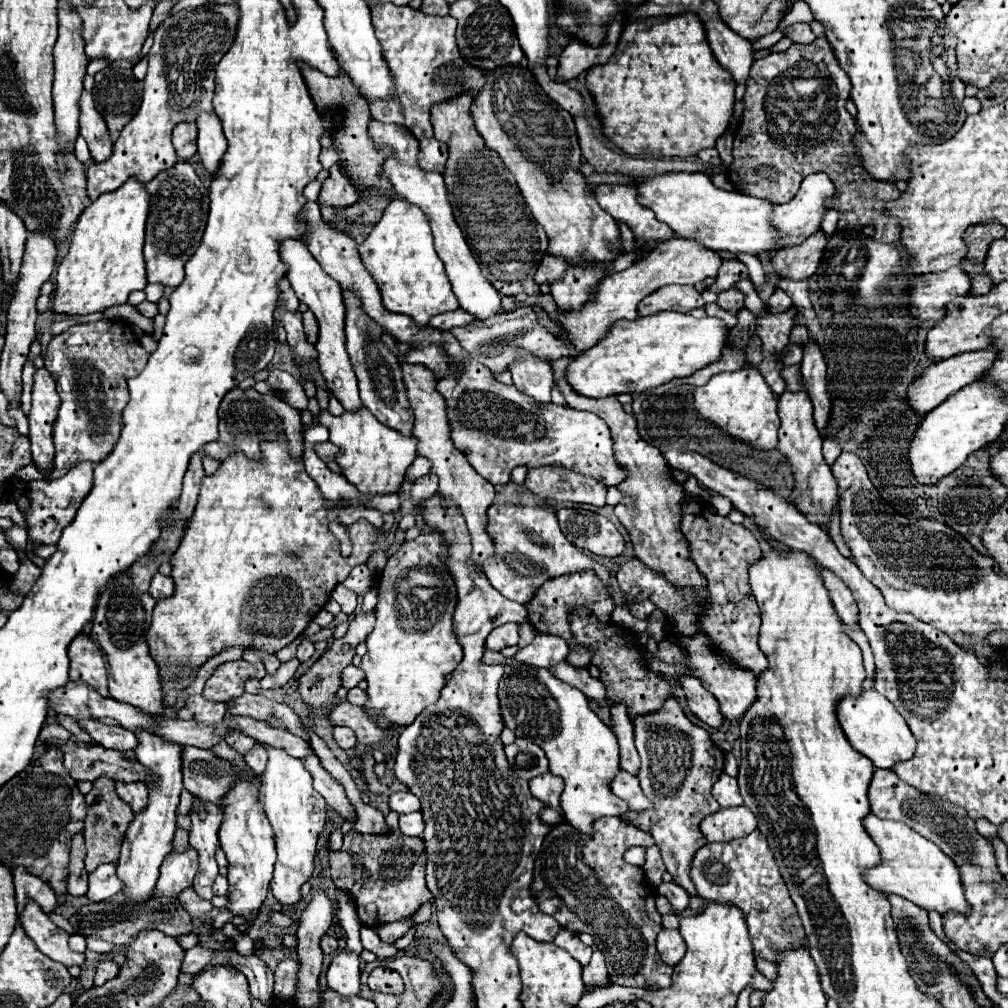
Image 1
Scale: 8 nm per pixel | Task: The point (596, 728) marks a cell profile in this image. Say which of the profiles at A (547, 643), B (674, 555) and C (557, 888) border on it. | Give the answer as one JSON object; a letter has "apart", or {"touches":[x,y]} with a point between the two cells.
{"A":{"touches":[532,664]},"B":"apart","C":{"touches":[593,824]}}

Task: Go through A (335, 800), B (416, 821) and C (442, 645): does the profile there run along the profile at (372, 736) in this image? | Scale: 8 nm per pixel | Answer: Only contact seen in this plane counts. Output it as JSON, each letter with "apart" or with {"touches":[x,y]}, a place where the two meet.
{"A":"apart","B":"apart","C":{"touches":[375,720]}}

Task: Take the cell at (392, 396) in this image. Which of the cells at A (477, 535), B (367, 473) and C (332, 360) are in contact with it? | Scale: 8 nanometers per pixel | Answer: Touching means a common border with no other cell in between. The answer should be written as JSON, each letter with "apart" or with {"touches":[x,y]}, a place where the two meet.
{"A":{"touches":[407,397]},"B":{"touches":[385,424]},"C":{"touches":[346,349]}}

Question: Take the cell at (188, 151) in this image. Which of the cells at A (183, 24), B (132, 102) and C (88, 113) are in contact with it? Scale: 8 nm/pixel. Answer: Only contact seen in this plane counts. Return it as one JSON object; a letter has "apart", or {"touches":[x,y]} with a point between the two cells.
{"A":{"touches":[171,137]},"B":"apart","C":"apart"}

